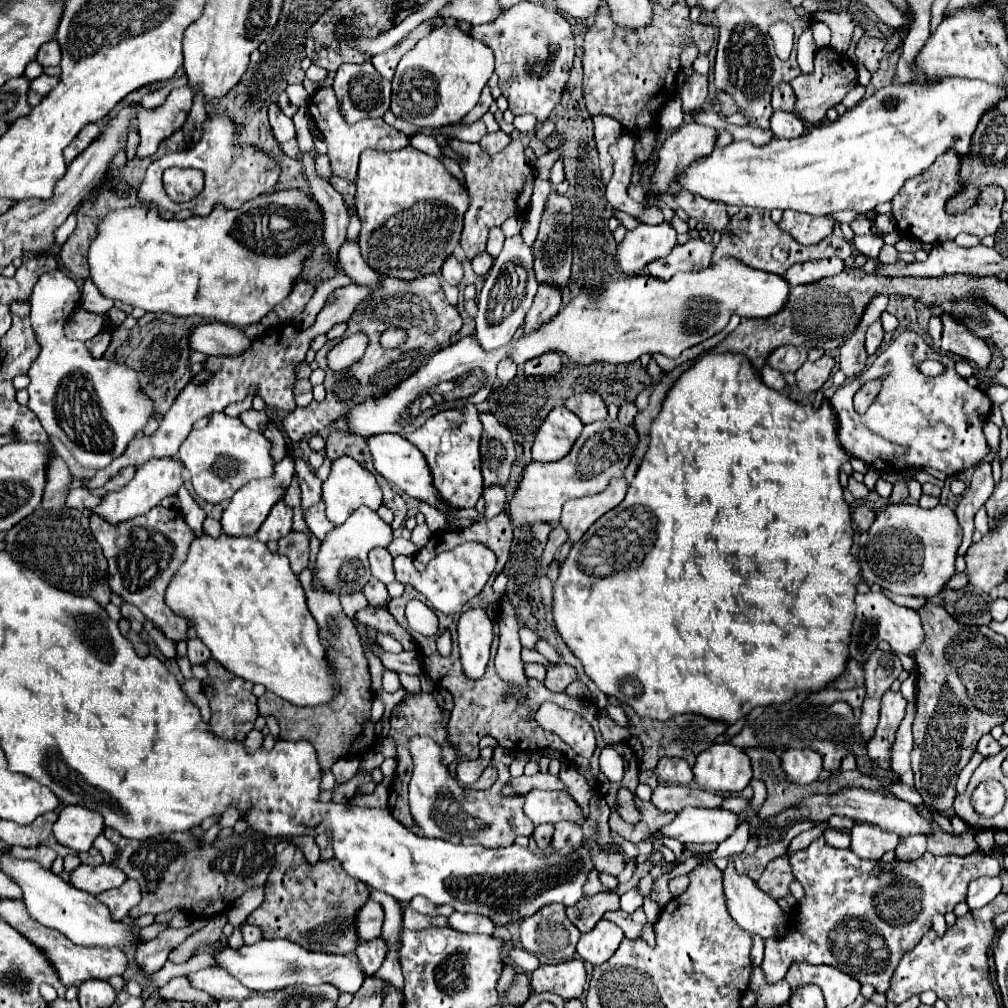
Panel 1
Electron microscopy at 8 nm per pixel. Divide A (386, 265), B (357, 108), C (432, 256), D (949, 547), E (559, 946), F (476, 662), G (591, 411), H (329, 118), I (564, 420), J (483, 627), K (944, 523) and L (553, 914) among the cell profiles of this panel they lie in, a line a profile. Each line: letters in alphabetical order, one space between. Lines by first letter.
A C
B
D K
E L
F J
G
H
I

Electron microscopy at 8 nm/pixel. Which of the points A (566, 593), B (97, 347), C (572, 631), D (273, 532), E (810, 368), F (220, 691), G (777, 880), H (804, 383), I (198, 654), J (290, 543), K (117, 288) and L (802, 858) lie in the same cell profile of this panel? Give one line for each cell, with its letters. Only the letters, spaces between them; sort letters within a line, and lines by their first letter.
A C
B
D
E H
F
G
I
J
K
L

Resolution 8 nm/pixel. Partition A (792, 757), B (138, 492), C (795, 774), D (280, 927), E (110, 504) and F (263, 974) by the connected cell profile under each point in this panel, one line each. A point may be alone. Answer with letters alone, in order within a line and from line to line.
A C
B E
D
F

